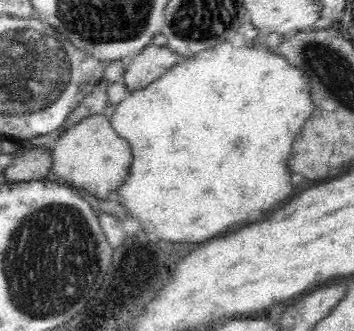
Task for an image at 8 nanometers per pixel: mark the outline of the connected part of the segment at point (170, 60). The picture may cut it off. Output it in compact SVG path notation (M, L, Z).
M167 44L145 46L127 63L124 83L128 93L157 81L169 68L177 65L179 60L183 60L183 57Z

